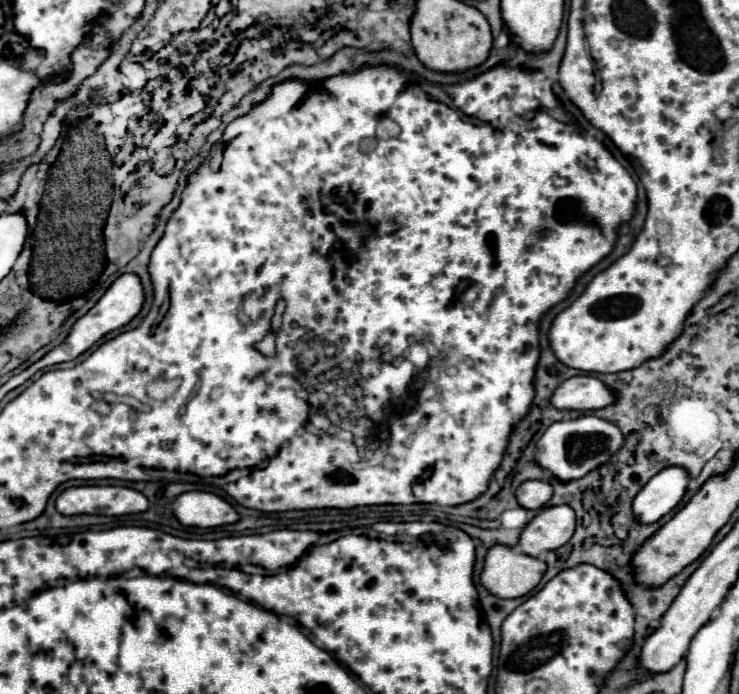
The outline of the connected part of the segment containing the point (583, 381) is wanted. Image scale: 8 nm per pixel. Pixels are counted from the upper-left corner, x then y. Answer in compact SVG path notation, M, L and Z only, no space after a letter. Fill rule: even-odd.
M577 375L561 383L557 391L553 393L551 403L557 409L579 409L579 411L591 411L591 409L603 409L617 401L617 395L613 389L609 389L603 381L599 381L593 375Z

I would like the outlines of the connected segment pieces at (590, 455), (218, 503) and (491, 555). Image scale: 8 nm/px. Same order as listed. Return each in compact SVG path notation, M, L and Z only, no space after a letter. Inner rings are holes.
M583 415L571 421L557 421L553 423L545 435L539 439L535 449L535 461L551 471L561 481L573 481L585 477L589 471L605 465L611 461L611 457L623 447L623 433L621 429L607 419L595 417L595 415Z
M187 491L173 501L173 513L183 525L219 527L237 523L239 515L225 499L207 491Z
M495 545L485 557L481 583L501 599L515 599L531 593L547 571L545 561L515 551L517 549L507 545Z

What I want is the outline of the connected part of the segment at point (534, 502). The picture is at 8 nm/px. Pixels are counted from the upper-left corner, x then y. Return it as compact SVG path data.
M525 481L517 489L517 501L525 509L541 509L553 497L553 487L547 481Z

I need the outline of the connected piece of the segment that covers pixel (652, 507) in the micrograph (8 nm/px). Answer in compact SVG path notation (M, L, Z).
M665 467L633 499L639 523L655 523L673 511L687 493L691 475L685 467Z

